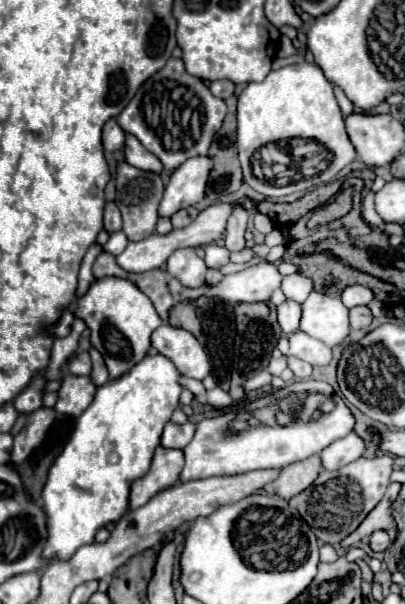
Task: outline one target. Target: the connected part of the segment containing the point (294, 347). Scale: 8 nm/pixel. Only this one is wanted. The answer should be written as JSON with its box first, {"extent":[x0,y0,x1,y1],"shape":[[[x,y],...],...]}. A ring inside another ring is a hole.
{"extent":[288,332,332,366],"shape":[[[294,332],[290,336],[290,350],[288,350],[292,356],[312,364],[312,366],[326,366],[332,358],[332,352],[326,344],[318,342],[316,338],[310,338],[308,334],[304,332]]]}

